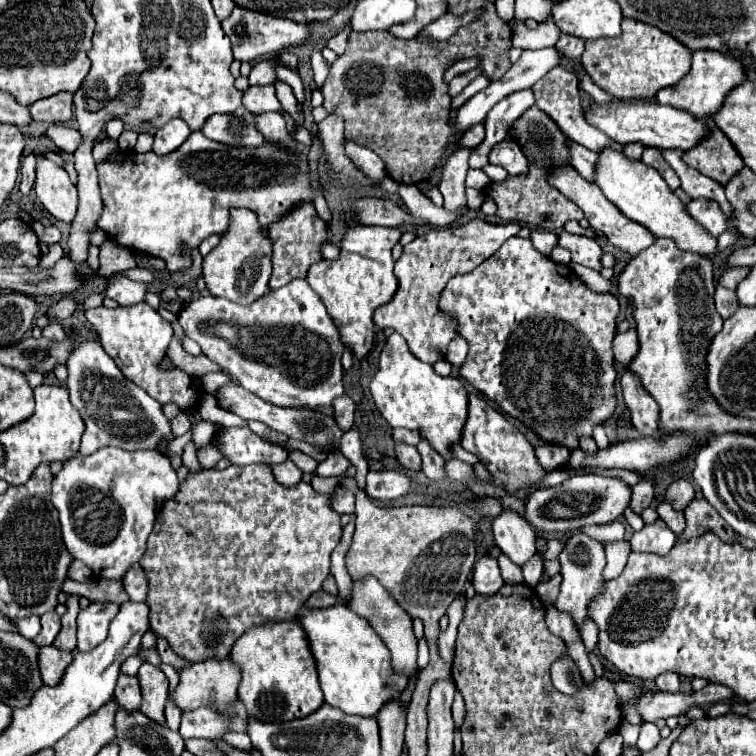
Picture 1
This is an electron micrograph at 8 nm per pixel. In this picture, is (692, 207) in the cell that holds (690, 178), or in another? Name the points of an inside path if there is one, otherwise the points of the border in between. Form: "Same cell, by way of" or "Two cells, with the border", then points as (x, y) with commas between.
Two cells, with the border (692, 200), (704, 198), (704, 200), (711, 200), (719, 204), (728, 223), (727, 230)

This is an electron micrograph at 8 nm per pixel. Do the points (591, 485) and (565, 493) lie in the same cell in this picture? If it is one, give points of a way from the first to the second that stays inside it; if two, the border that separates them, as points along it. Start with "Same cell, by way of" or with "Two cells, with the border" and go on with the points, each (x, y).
Same cell, by way of (577, 486)

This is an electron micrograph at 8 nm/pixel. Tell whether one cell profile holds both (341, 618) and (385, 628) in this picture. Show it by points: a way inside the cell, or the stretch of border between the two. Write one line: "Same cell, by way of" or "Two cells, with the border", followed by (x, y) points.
Two cells, with the border (344, 603), (350, 609), (350, 612), (366, 619), (375, 630), (375, 633), (381, 638), (381, 641), (387, 646), (391, 654), (391, 668)

